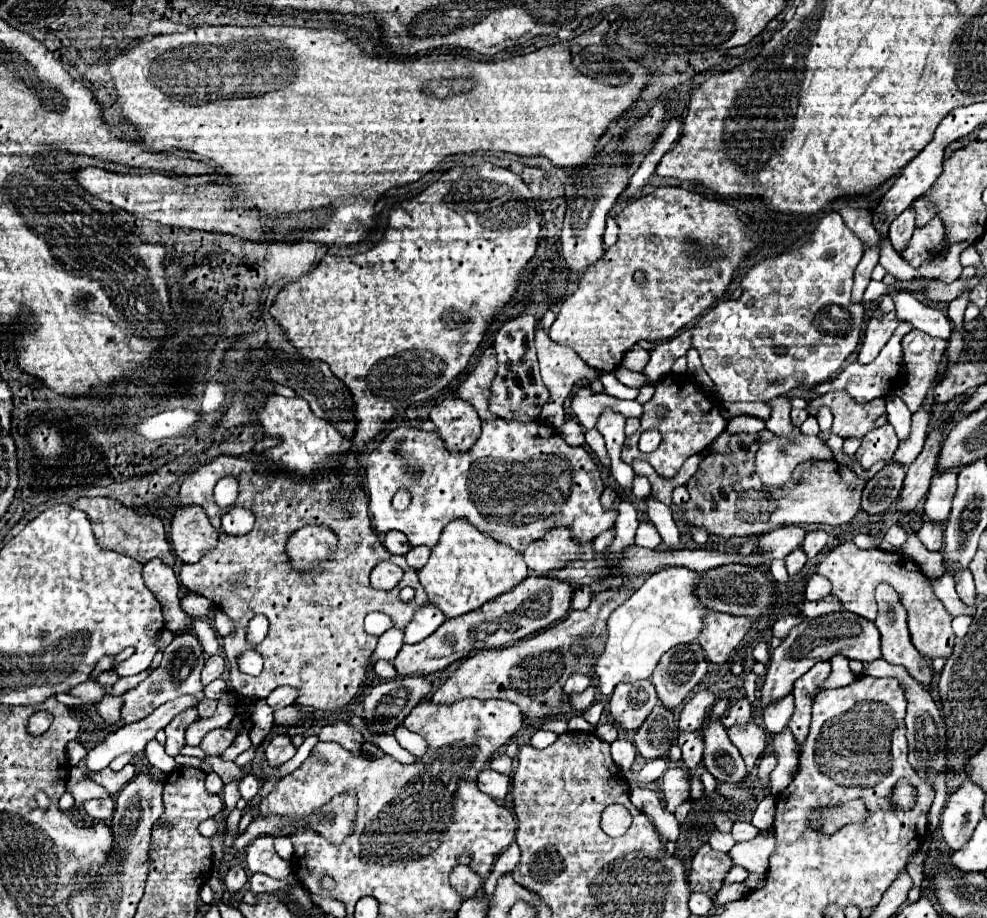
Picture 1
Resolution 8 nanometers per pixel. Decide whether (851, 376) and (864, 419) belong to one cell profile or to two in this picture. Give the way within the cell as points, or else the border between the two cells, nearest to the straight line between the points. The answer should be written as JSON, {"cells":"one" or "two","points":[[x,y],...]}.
{"cells":"two","points":[[820,398],[824,398],[827,392],[843,390],[848,392],[856,403],[861,404],[872,402],[872,400],[880,397],[886,398]]}

